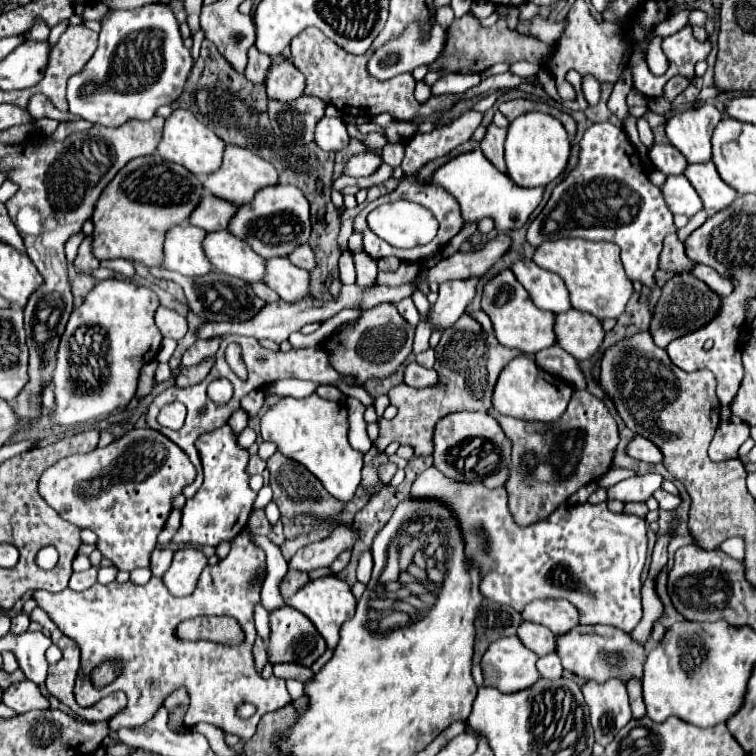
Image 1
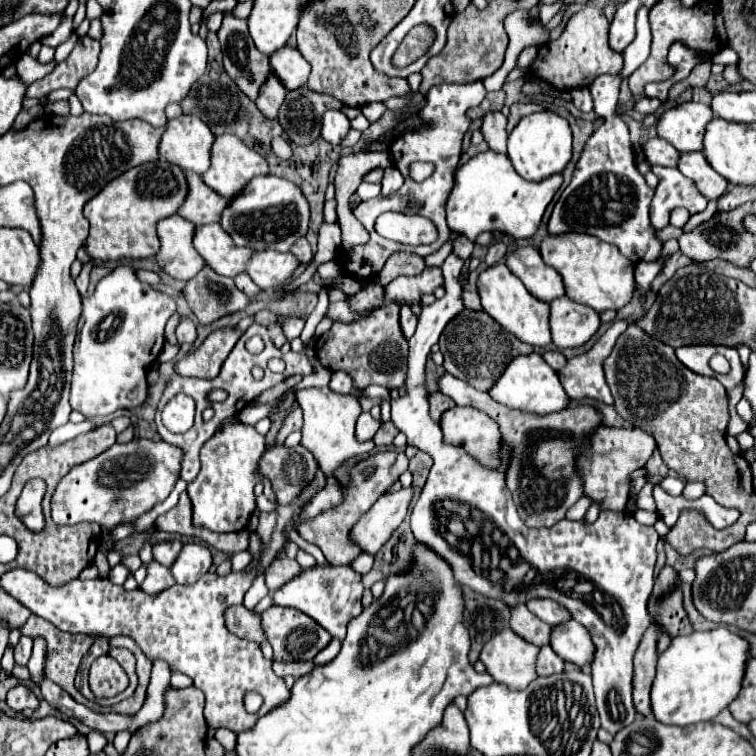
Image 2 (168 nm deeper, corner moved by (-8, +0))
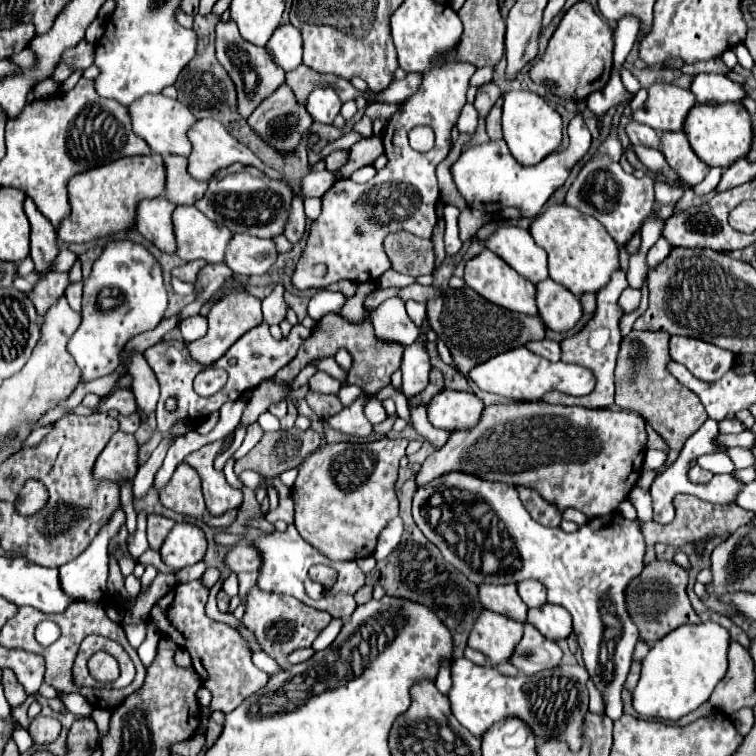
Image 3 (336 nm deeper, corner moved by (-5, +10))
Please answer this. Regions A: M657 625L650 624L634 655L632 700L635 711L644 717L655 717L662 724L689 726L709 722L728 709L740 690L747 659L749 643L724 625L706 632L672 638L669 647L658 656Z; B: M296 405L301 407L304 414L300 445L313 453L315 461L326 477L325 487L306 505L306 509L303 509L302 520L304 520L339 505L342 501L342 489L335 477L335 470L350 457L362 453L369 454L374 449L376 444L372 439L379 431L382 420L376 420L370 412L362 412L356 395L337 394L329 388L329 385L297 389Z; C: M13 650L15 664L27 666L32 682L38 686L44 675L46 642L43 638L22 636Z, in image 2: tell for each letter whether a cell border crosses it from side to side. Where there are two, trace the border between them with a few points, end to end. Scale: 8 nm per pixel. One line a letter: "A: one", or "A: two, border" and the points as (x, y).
A: two, border (658, 656), (649, 691), (649, 710), (651, 715)
B: two, border (362, 412), (355, 422), (355, 434), (359, 440), (371, 440)
C: two, border (33, 639), (30, 656), (26, 662), (27, 665)

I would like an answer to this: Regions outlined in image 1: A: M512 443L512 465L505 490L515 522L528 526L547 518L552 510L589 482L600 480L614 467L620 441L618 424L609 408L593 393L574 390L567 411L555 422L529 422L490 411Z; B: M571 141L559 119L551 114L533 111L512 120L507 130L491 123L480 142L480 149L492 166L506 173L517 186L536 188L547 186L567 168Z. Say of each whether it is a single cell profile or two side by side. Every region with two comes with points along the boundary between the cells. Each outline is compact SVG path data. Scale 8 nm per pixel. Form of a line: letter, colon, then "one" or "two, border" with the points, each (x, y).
A: one
B: two, border (507, 130), (503, 144), (506, 172)

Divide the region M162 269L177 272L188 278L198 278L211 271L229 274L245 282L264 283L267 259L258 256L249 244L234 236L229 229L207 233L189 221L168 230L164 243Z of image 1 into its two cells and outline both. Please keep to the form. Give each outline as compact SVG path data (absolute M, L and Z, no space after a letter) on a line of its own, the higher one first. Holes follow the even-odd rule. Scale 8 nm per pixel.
M189 221L168 230L164 243L162 269L177 272L188 278L198 278L214 271L213 263L205 254L207 232Z
M229 229L207 233L204 249L214 271L245 282L264 283L267 259L258 256L249 244L234 236Z

